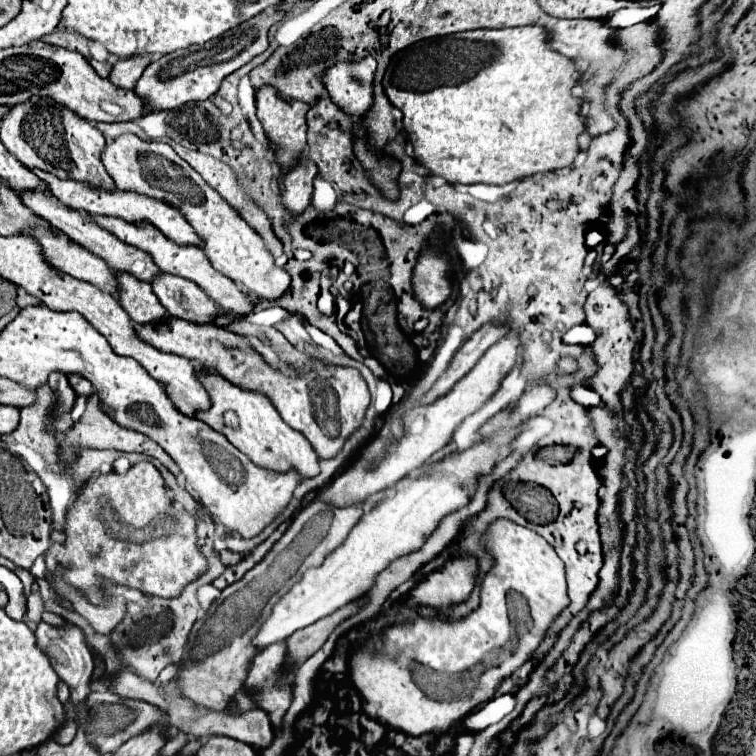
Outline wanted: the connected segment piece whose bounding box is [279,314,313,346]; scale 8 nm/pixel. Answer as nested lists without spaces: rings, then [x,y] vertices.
[[[291,314],[289,320],[281,322],[281,324],[279,324],[279,332],[281,332],[293,346],[297,346],[299,342],[313,344],[313,340],[309,338],[309,334],[307,334],[307,330],[305,330],[305,326],[301,324],[301,318],[299,318],[297,314]]]

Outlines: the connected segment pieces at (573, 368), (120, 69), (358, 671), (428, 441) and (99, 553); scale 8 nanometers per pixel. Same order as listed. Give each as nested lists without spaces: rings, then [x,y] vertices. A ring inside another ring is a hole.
[[[565,356],[557,362],[557,374],[573,374],[579,370],[579,364],[573,356]]]
[[[133,56],[133,58],[117,60],[109,80],[121,88],[135,88],[137,78],[141,78],[145,66],[149,66],[149,64],[151,64],[151,60],[145,56]]]
[[[495,520],[485,534],[485,544],[493,554],[495,564],[481,582],[481,604],[475,612],[457,622],[447,622],[441,616],[435,616],[433,620],[417,616],[415,622],[389,626],[377,638],[365,638],[359,650],[353,652],[349,662],[351,678],[363,698],[373,706],[375,716],[381,724],[397,728],[407,736],[443,736],[449,730],[455,730],[461,720],[469,716],[479,704],[493,698],[495,690],[505,678],[509,678],[521,664],[533,658],[533,652],[545,638],[549,626],[569,606],[565,566],[549,542],[545,542],[545,538],[541,538],[537,532],[517,526],[509,520]],[[509,590],[525,594],[525,600],[529,602],[529,614],[533,614],[533,630],[517,638],[513,654],[509,654],[501,666],[485,666],[485,674],[477,678],[477,686],[473,686],[473,694],[469,694],[469,698],[461,698],[461,702],[437,702],[435,696],[429,698],[425,682],[415,682],[413,664],[423,666],[427,672],[441,670],[441,674],[477,670],[477,666],[481,666],[481,658],[485,658],[489,650],[501,650],[501,646],[513,638],[515,622],[509,622],[507,608]]]
[[[509,334],[509,336],[501,338],[497,344],[493,344],[483,354],[483,358],[475,364],[475,368],[453,386],[451,394],[447,394],[445,398],[439,398],[437,402],[433,402],[433,406],[419,406],[419,408],[411,408],[409,412],[405,412],[405,436],[403,438],[395,440],[387,432],[383,432],[375,440],[371,440],[365,446],[365,450],[361,452],[359,460],[345,474],[337,476],[333,482],[329,482],[319,492],[319,500],[329,502],[333,506],[347,506],[353,502],[363,502],[371,494],[395,486],[395,482],[409,476],[417,466],[425,464],[425,460],[433,452],[441,450],[451,440],[455,428],[467,416],[471,416],[475,410],[479,410],[499,390],[501,380],[513,370],[517,358],[519,358],[519,348],[521,348],[519,334]],[[375,460],[377,460],[377,466],[373,470],[367,470],[371,466],[371,462],[375,462]]]
[[[147,460],[133,464],[123,474],[111,470],[97,476],[93,482],[87,482],[73,500],[71,510],[65,514],[65,536],[65,544],[51,544],[51,548],[47,550],[47,572],[77,588],[93,606],[105,604],[103,588],[109,584],[127,586],[149,596],[177,598],[187,584],[195,582],[209,570],[207,558],[197,546],[195,518],[187,510],[177,512],[173,508],[171,500],[165,494],[165,482],[159,470]],[[57,566],[65,568],[61,576],[55,572]]]

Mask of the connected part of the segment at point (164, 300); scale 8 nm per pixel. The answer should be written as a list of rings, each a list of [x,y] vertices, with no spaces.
[[[161,274],[157,276],[157,280],[151,282],[151,286],[169,316],[173,318],[189,320],[193,324],[211,324],[217,316],[227,314],[187,278]]]

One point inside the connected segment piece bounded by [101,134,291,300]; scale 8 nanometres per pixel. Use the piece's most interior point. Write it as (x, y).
(235, 249)

